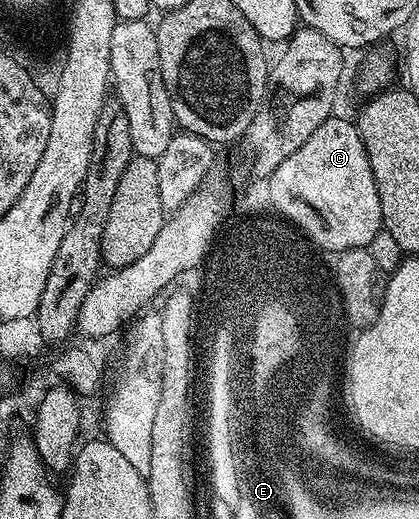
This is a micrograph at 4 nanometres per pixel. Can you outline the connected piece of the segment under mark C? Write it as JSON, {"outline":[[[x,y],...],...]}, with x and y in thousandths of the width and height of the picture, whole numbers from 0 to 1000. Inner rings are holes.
{"outline":[[[795,220],[785,229],[771,233],[761,247],[733,266],[733,274],[726,274],[723,281],[704,289],[692,303],[675,306],[663,324],[637,341],[637,364],[649,372],[649,393],[659,414],[673,424],[687,424],[749,480],[764,482],[768,478],[776,486],[795,486],[792,489],[811,489],[840,478],[878,478],[885,459],[895,459],[895,451],[914,445],[905,366],[895,358],[895,335],[885,335],[885,312],[876,312],[876,289],[866,281],[866,266],[840,229],[811,231],[804,224],[804,220]]]}

